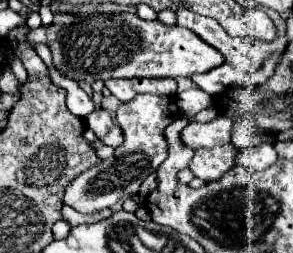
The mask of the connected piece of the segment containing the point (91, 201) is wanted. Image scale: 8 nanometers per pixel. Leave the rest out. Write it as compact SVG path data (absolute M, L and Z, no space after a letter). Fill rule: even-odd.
M136 95L134 99L122 103L118 107L118 125L124 131L124 143L116 149L112 159L104 159L100 167L92 167L86 173L78 175L64 195L64 203L72 205L82 213L98 211L112 207L124 195L134 195L140 183L156 171L156 167L166 159L166 143L160 131L172 123L178 115L178 105L174 97L160 97L160 95Z

